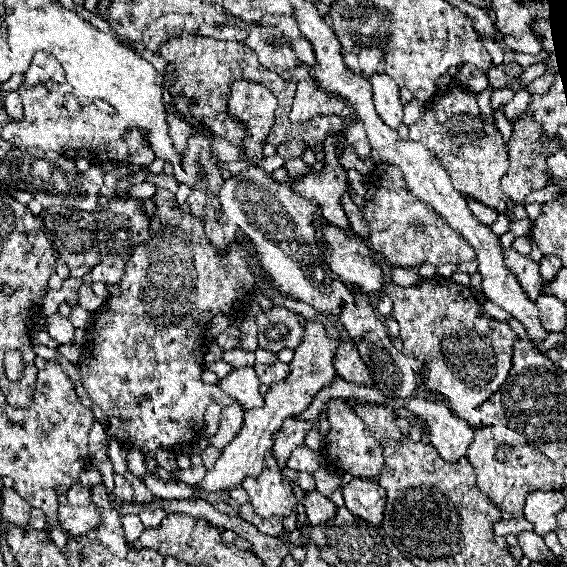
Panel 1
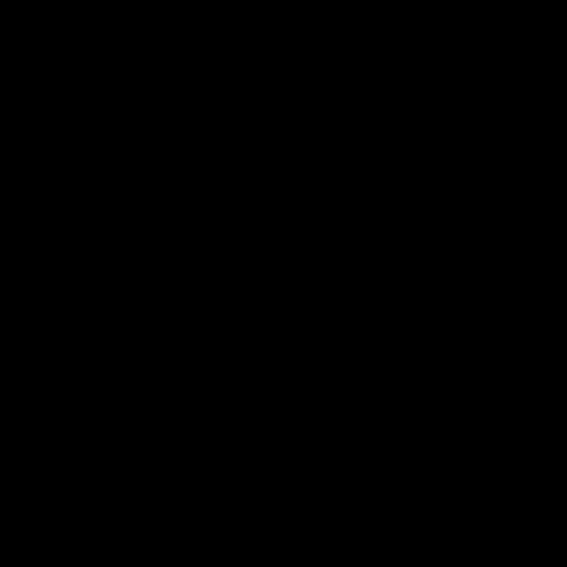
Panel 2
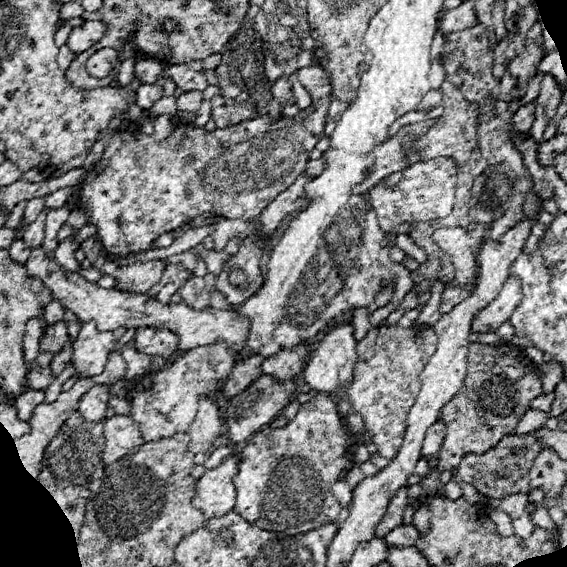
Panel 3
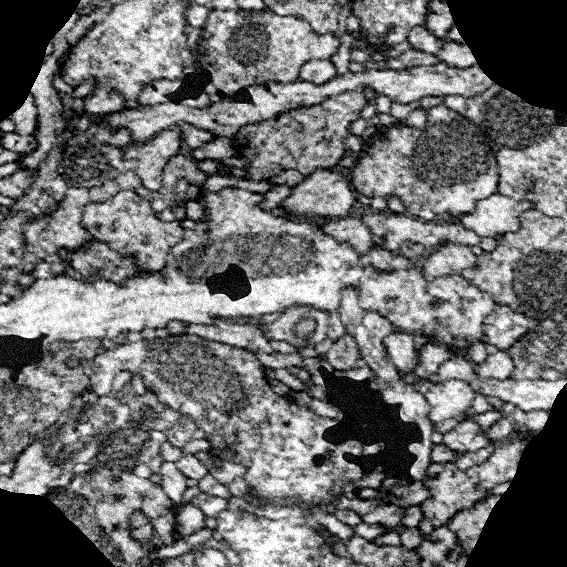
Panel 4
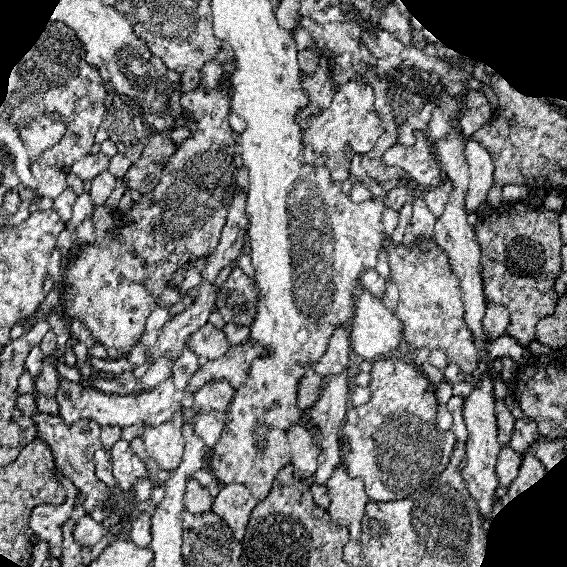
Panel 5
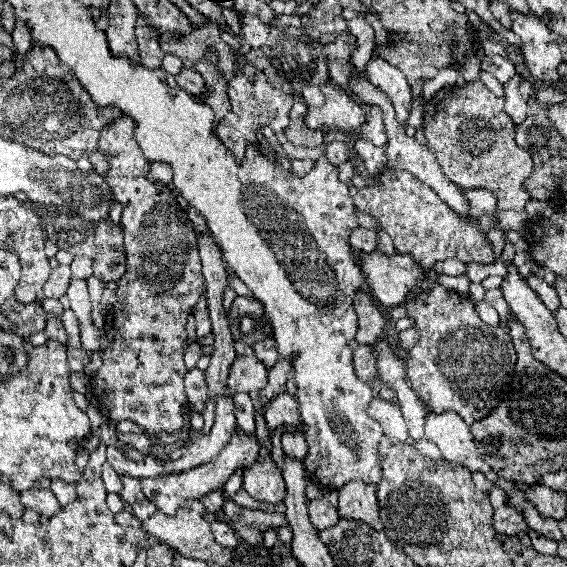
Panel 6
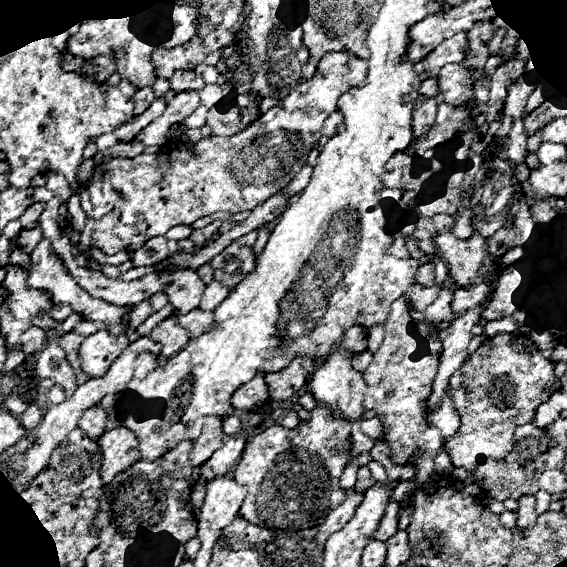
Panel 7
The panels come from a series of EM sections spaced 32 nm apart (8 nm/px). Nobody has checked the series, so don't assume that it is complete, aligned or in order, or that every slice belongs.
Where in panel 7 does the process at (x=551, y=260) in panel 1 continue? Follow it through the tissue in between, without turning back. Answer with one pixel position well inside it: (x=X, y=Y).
(x=397, y=547)

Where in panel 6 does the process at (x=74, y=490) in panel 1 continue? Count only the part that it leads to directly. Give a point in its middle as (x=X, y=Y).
(x=65, y=493)

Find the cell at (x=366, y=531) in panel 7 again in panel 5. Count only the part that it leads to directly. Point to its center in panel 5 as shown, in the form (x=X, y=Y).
(x=483, y=450)

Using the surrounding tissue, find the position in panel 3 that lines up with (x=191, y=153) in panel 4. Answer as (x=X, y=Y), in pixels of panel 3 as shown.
(x=443, y=285)

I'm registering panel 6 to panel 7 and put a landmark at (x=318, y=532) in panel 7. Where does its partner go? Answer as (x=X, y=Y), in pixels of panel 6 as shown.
(x=522, y=362)

